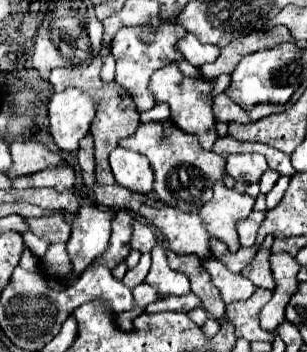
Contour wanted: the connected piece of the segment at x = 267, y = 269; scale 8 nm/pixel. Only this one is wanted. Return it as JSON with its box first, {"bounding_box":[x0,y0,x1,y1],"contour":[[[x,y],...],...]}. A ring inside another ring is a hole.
{"bounding_box":[241,234,275,290],"contour":[[[269,234],[265,238],[265,242],[259,246],[255,258],[251,264],[247,264],[241,274],[245,278],[249,278],[255,286],[259,288],[267,288],[267,290],[273,290],[275,288],[275,280],[271,276],[271,266],[269,266],[269,256],[271,256],[271,244],[273,244],[273,236]]]}

